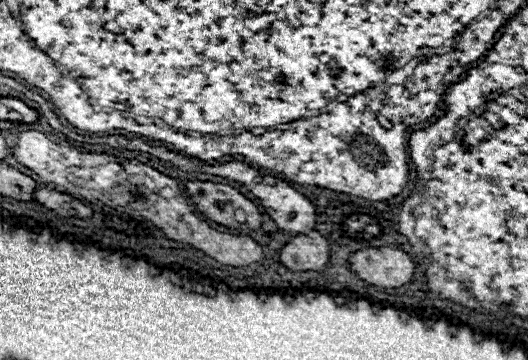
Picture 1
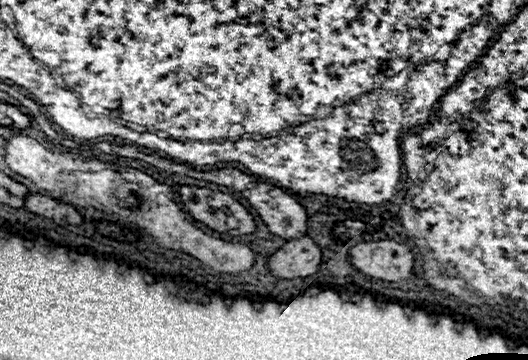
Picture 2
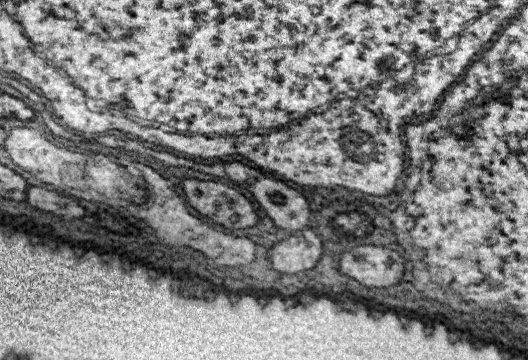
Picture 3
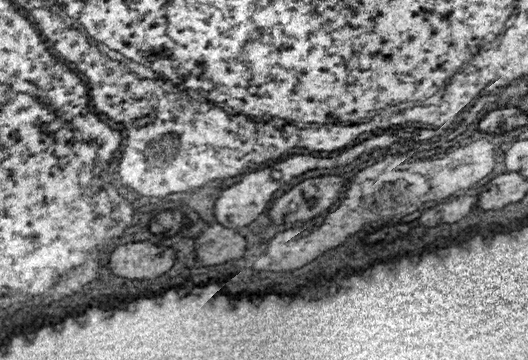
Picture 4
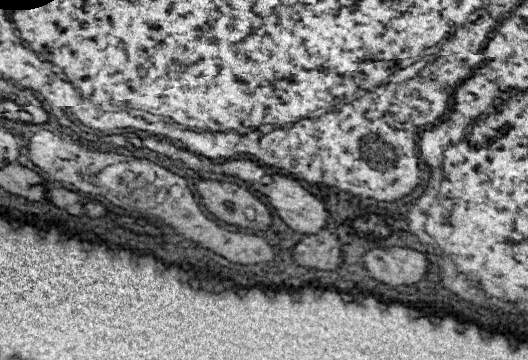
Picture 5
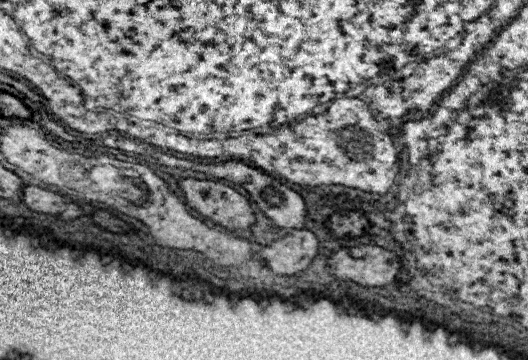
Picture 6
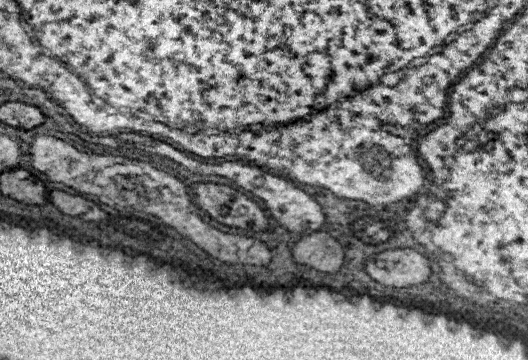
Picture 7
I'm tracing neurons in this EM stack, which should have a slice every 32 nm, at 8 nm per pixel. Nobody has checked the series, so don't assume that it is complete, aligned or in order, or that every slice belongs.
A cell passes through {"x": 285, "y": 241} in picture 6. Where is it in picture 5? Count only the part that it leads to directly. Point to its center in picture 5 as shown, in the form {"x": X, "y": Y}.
{"x": 324, "y": 251}

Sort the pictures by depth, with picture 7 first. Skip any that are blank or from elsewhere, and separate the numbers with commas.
7, 4, 5, 1, 2, 3, 6

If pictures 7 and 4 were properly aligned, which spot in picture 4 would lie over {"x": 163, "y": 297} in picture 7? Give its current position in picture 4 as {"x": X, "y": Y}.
{"x": 357, "y": 304}

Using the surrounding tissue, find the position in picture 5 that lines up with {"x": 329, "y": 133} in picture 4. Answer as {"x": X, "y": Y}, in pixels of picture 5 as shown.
{"x": 213, "y": 139}

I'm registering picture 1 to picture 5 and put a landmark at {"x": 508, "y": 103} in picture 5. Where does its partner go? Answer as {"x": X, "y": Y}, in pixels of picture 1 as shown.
{"x": 500, "y": 104}

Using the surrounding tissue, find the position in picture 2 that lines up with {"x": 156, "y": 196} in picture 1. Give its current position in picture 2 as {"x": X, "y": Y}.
{"x": 151, "y": 202}

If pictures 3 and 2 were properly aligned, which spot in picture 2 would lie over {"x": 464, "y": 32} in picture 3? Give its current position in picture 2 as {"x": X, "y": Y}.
{"x": 459, "y": 38}

